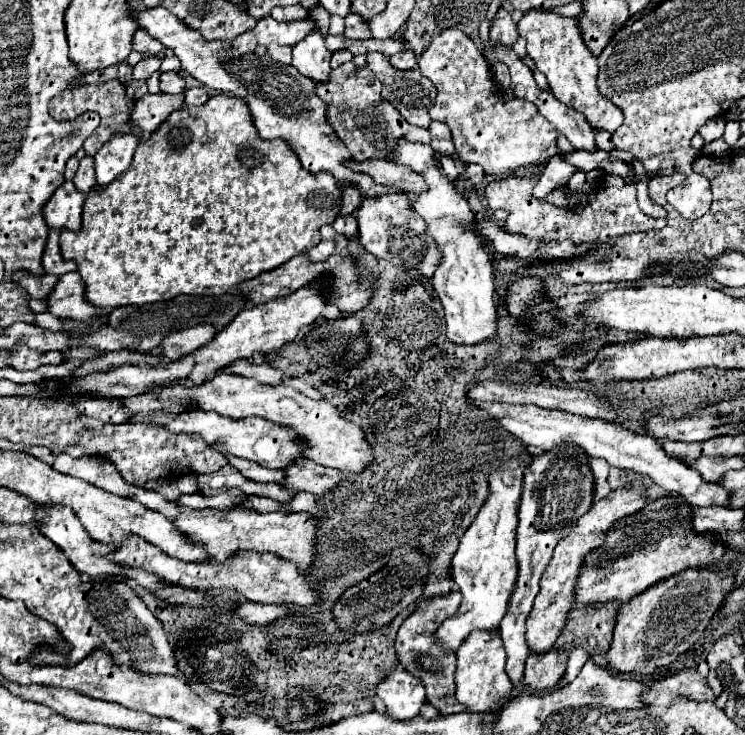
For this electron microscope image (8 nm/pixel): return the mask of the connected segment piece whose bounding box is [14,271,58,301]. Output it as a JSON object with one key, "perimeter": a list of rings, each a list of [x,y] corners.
{"perimeter":[[[18,271],[18,273],[14,273],[14,281],[18,285],[22,285],[30,293],[30,297],[44,301],[54,291],[58,277],[54,277],[54,275],[30,275],[30,273]]]}

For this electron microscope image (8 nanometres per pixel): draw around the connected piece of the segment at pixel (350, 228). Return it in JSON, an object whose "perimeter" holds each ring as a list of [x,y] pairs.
{"perimeter":[[[346,215],[346,217],[338,217],[332,225],[340,235],[344,235],[346,239],[354,239],[358,237],[358,223],[354,215]]]}

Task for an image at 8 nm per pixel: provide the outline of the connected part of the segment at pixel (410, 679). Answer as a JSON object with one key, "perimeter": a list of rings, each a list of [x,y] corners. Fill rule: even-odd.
{"perimeter":[[[392,671],[390,677],[378,683],[376,697],[386,705],[386,713],[394,719],[412,719],[420,713],[420,707],[426,701],[424,685],[408,671]]]}

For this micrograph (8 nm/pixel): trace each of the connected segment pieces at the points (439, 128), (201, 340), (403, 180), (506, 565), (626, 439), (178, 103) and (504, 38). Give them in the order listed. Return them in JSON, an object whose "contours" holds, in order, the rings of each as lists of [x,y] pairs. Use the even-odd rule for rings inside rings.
{"contours":[[[[432,121],[432,125],[428,127],[430,135],[432,135],[432,149],[438,153],[438,155],[448,155],[452,159],[460,159],[458,151],[454,149],[454,143],[452,143],[452,133],[448,129],[448,125],[444,123],[438,123],[438,121]]],[[[196,325],[190,329],[182,329],[178,333],[170,333],[162,341],[162,345],[158,345],[148,353],[154,353],[168,361],[178,361],[194,353],[194,349],[200,349],[202,345],[206,345],[214,335],[216,335],[216,329],[210,329],[210,325]]],[[[354,161],[350,169],[358,169],[360,173],[370,175],[374,181],[390,185],[394,189],[406,189],[410,193],[422,193],[428,189],[422,175],[394,161]]],[[[510,457],[496,471],[488,475],[488,499],[478,511],[472,525],[460,537],[460,547],[452,557],[452,579],[460,587],[462,605],[454,619],[446,619],[436,631],[438,643],[446,651],[456,651],[472,629],[496,629],[506,615],[508,599],[516,585],[516,529],[518,529],[518,499],[522,495],[522,477],[526,463],[518,457]]],[[[472,401],[472,405],[488,411],[506,431],[518,437],[526,447],[538,447],[542,451],[550,451],[552,445],[570,441],[574,445],[580,445],[590,457],[606,459],[612,467],[630,469],[650,477],[656,485],[662,485],[664,489],[682,495],[690,505],[696,505],[696,507],[726,505],[726,499],[728,499],[726,489],[720,489],[720,485],[716,483],[704,481],[698,471],[690,469],[688,465],[680,463],[674,457],[668,457],[664,453],[662,443],[656,441],[654,437],[632,433],[616,423],[580,417],[580,415],[572,415],[558,409],[542,409],[534,405],[508,405],[508,403],[492,403],[492,401]]],[[[146,93],[136,101],[132,123],[144,129],[146,133],[154,133],[168,119],[168,115],[176,109],[184,107],[184,95],[166,95],[166,93]]],[[[498,9],[494,15],[492,27],[490,27],[490,41],[500,41],[504,45],[512,45],[518,39],[516,21],[512,21],[512,15],[506,9]]]]}

